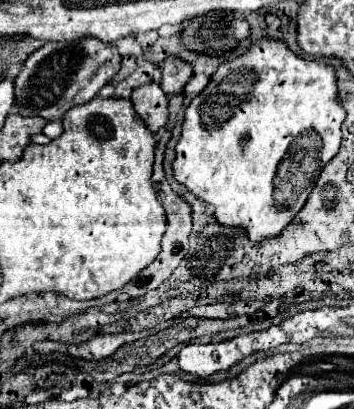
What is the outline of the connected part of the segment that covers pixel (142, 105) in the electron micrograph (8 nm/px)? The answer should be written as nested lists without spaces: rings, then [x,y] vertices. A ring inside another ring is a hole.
[[[147,82],[133,90],[131,102],[147,126],[157,132],[169,120],[169,96],[157,82]]]

